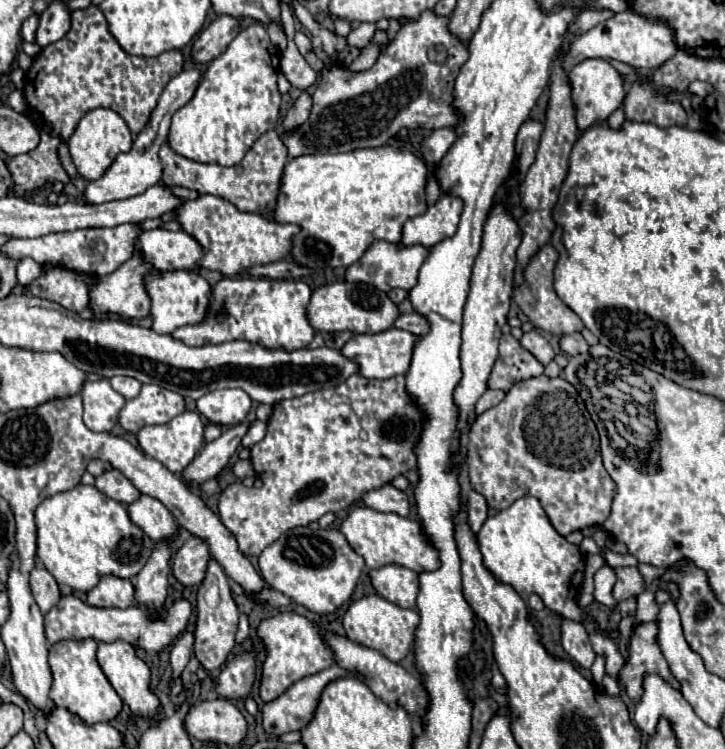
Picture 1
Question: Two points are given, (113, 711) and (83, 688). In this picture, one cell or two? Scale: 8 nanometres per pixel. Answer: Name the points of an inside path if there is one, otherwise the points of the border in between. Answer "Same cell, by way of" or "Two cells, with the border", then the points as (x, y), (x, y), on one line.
Same cell, by way of (97, 701)

